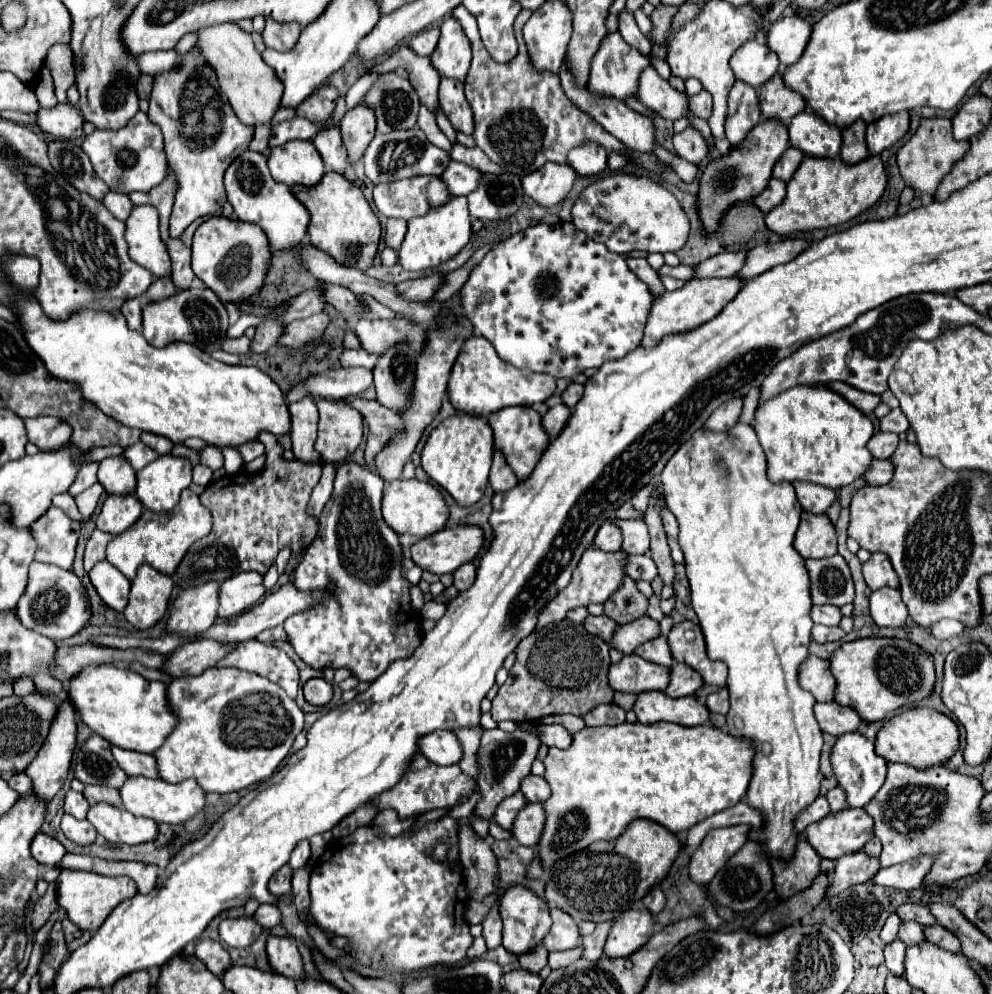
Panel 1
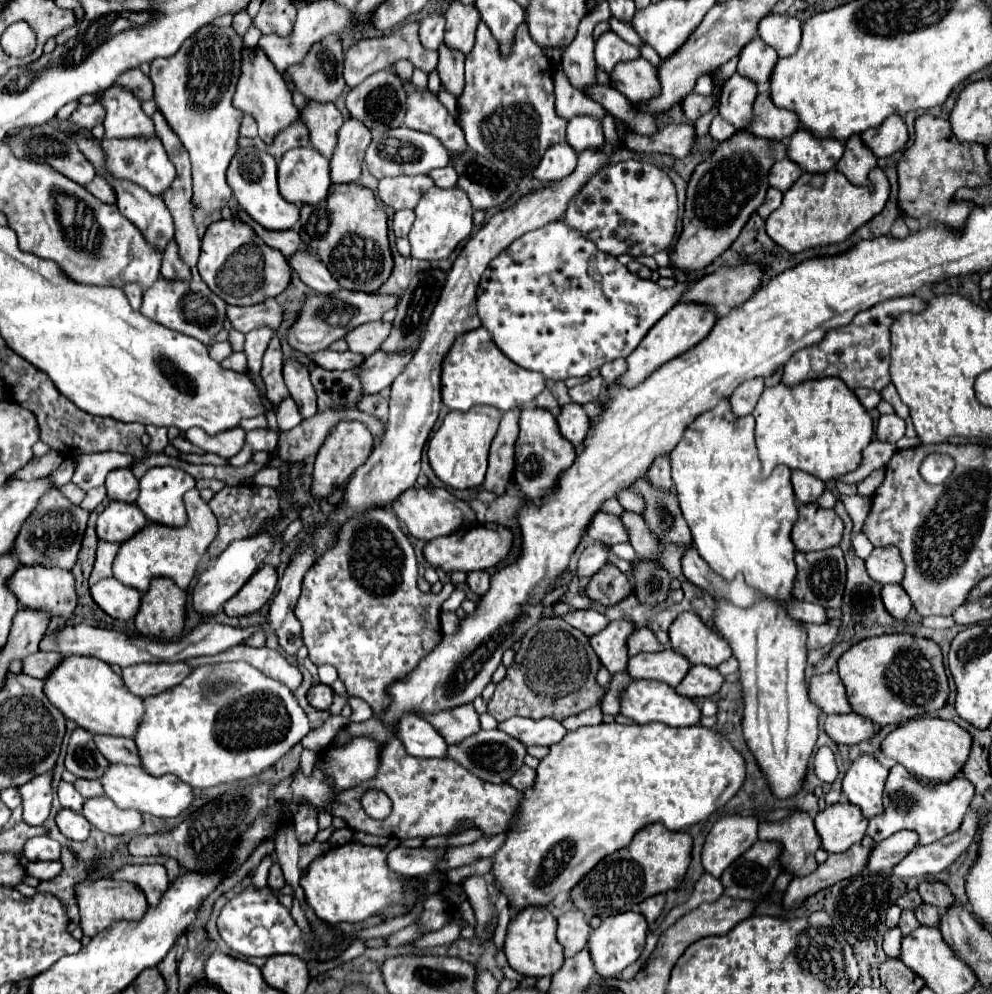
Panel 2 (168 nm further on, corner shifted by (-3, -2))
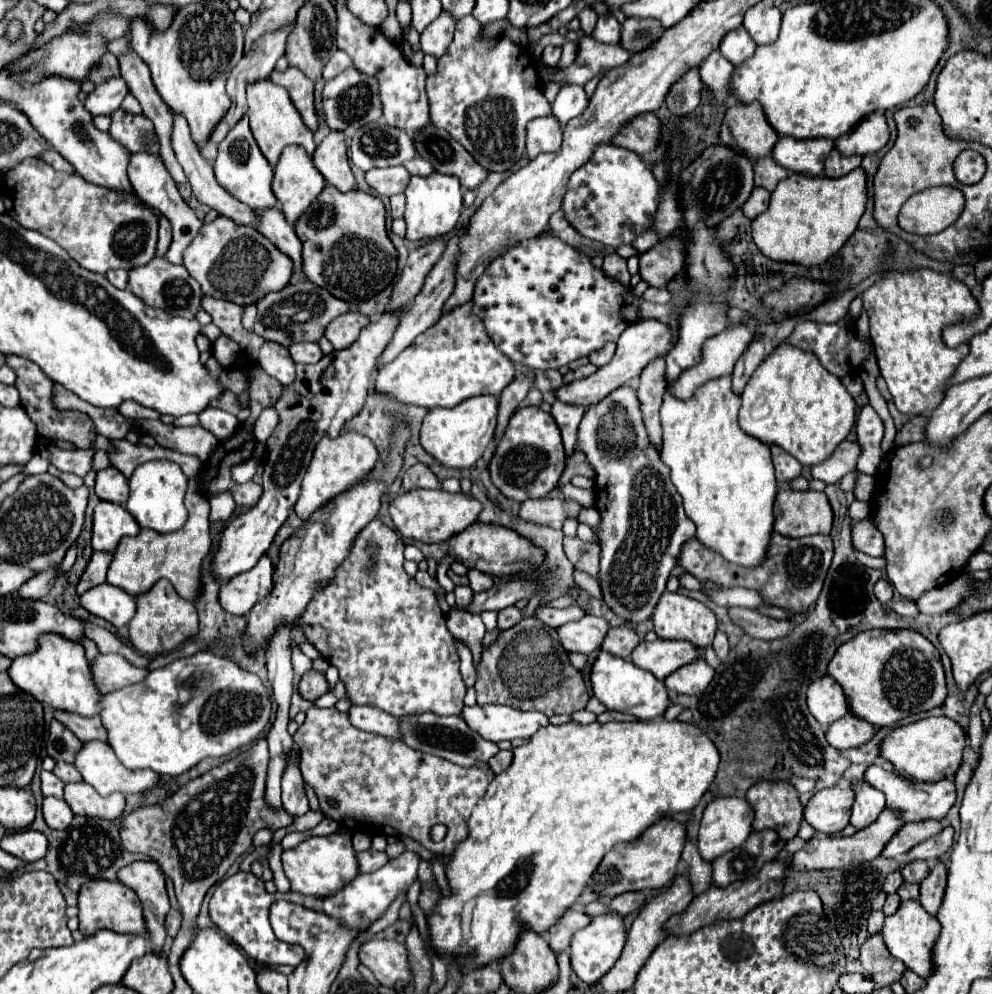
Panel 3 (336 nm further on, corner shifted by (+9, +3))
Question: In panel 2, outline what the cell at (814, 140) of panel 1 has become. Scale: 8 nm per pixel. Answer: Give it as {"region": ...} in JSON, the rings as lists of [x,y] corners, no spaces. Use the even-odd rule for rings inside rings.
{"region":[[[798,128],[788,144],[788,156],[806,172],[828,172],[842,158],[844,144],[834,138],[816,138],[810,130]]]}

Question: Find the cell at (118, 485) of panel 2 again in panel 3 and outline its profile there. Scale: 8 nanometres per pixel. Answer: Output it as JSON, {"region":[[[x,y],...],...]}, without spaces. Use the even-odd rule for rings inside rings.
{"region":[[[108,467],[96,473],[96,495],[102,501],[124,505],[128,493],[130,493],[128,479],[116,467]]]}

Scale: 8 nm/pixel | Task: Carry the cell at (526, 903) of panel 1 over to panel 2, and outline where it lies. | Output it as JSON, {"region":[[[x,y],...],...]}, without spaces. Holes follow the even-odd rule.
{"region":[[[526,906],[518,910],[516,916],[512,916],[506,932],[506,942],[504,942],[504,954],[508,958],[508,964],[524,974],[524,976],[548,976],[556,974],[558,966],[564,962],[562,946],[556,940],[556,918],[554,914],[544,908],[544,906]]]}

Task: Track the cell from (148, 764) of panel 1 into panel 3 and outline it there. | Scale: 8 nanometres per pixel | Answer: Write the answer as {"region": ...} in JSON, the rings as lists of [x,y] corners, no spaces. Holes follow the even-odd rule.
{"region":[[[54,711],[54,719],[58,719],[64,727],[68,727],[80,741],[92,741],[92,739],[106,741],[106,729],[102,729],[102,721],[98,715],[82,717],[78,713]]]}

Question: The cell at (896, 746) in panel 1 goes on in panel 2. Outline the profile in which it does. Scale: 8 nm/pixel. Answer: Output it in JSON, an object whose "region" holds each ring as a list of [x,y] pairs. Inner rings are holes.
{"region":[[[912,718],[906,724],[900,724],[884,738],[884,742],[880,744],[880,752],[902,764],[912,776],[918,776],[918,780],[948,782],[962,770],[964,762],[968,760],[970,746],[970,734],[956,722],[942,718]]]}

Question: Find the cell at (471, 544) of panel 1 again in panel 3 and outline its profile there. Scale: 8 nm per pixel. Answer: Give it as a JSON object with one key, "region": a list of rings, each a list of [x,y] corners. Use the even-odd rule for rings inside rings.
{"region":[[[486,523],[470,525],[462,533],[454,535],[452,541],[448,543],[448,553],[454,557],[454,561],[460,561],[470,569],[478,567],[482,573],[488,573],[494,577],[532,573],[532,569],[540,565],[546,557],[542,547],[536,547],[516,531],[502,525],[486,525]]]}

